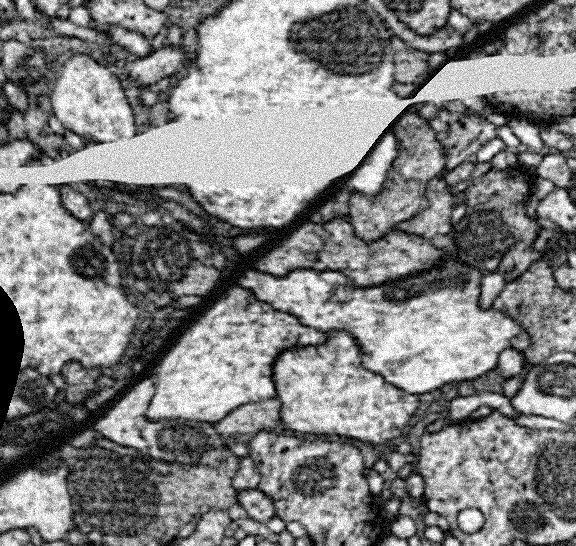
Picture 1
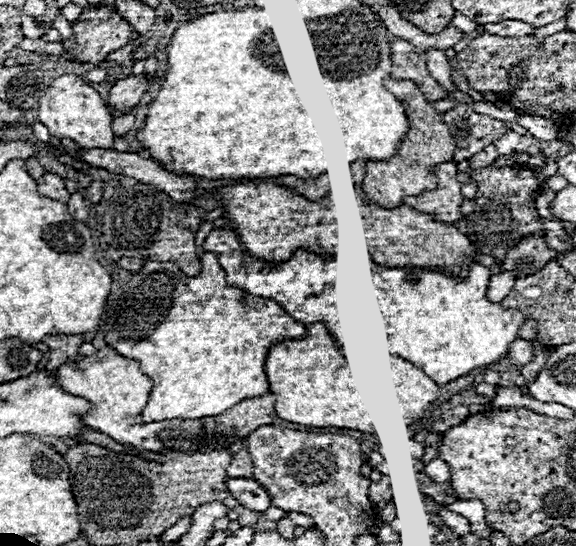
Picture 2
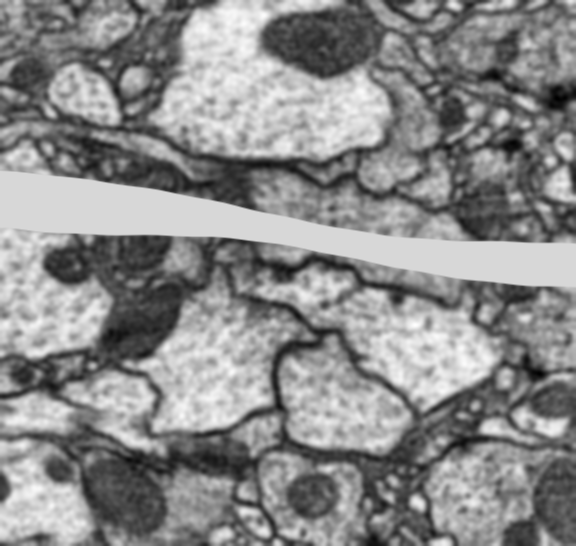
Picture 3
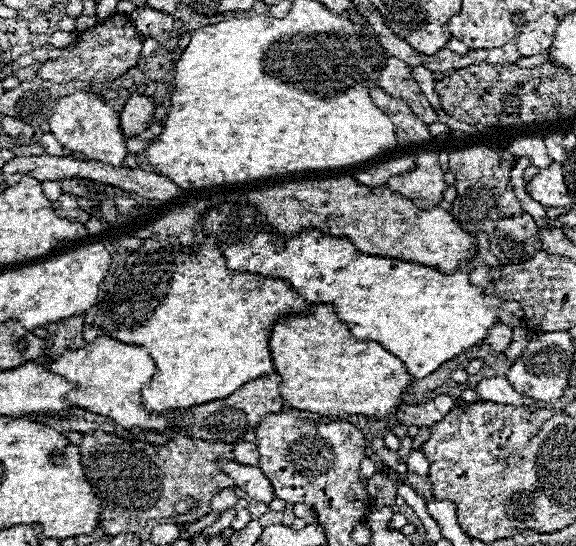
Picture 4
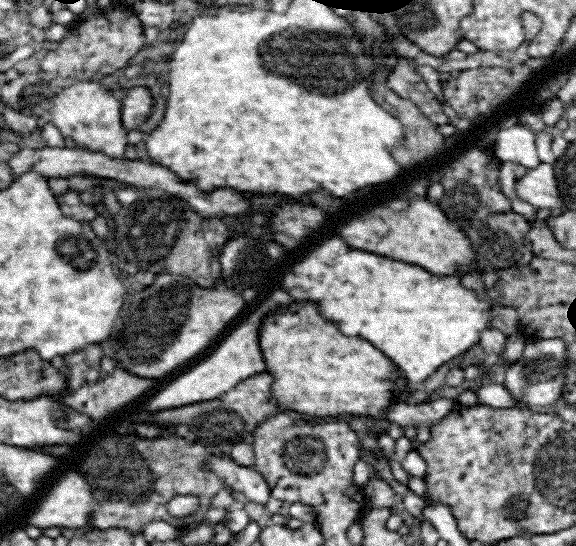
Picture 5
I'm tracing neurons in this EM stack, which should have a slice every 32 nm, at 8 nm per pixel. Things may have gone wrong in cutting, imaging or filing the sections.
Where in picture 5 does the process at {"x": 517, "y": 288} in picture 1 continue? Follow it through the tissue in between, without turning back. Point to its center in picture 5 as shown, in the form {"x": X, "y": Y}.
{"x": 552, "y": 298}

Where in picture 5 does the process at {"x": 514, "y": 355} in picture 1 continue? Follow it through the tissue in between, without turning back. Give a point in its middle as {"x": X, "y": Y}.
{"x": 494, "y": 342}

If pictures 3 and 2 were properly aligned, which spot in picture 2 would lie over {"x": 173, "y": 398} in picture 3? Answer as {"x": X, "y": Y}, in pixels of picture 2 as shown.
{"x": 166, "y": 386}

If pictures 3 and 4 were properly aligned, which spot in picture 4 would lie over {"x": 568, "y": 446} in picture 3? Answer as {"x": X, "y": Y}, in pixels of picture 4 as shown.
{"x": 567, "y": 410}

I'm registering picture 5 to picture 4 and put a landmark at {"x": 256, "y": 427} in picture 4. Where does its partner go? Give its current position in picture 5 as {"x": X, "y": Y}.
{"x": 251, "y": 428}

